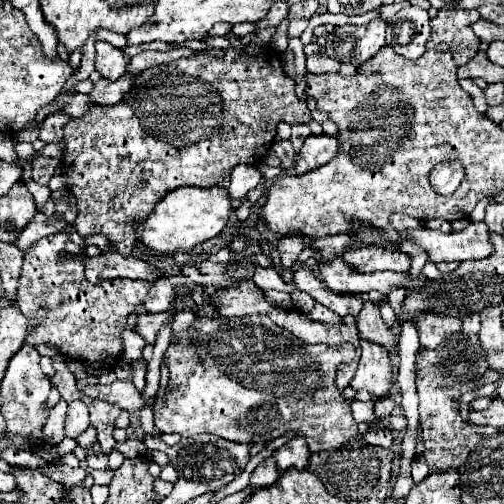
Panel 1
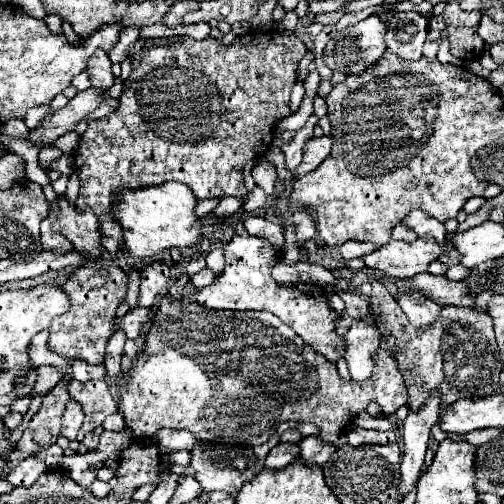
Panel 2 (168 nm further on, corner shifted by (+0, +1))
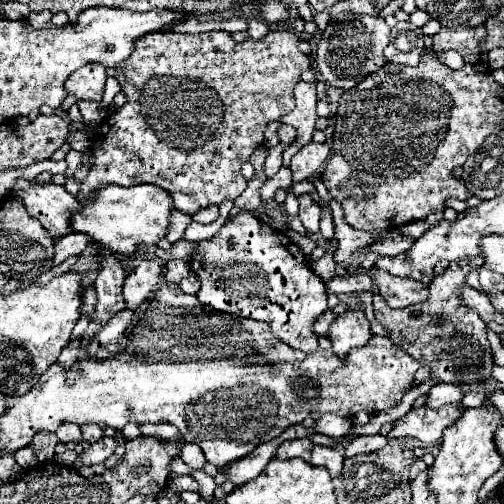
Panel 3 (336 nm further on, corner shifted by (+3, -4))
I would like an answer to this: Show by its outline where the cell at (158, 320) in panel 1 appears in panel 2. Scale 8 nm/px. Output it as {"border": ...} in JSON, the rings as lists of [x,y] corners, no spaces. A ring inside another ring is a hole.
{"border":[[[137,306],[135,310],[129,310],[129,312],[125,314],[125,318],[117,320],[117,324],[125,330],[127,338],[137,340],[137,338],[141,336],[143,326],[147,324],[147,316],[149,316],[149,308],[141,308],[141,306]]]}

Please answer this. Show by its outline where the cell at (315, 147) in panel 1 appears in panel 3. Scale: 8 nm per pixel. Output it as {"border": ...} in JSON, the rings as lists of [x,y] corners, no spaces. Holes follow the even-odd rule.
{"border":[[[306,143],[294,157],[292,157],[292,179],[294,181],[306,181],[308,177],[316,175],[318,169],[326,163],[330,155],[330,147],[326,143]]]}

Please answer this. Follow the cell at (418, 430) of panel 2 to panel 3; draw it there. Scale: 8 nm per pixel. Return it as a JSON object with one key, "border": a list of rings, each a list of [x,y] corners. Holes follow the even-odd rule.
{"border":[[[438,383],[438,385],[434,385],[430,389],[428,395],[430,395],[430,399],[428,399],[426,405],[432,407],[432,409],[442,407],[446,403],[460,403],[462,397],[464,397],[462,389],[458,385],[454,385],[454,383]]]}

